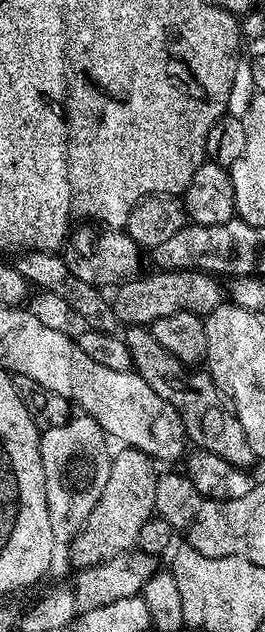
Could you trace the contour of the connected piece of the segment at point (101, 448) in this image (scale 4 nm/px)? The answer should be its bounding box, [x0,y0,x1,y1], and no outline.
[39,416,112,544]

